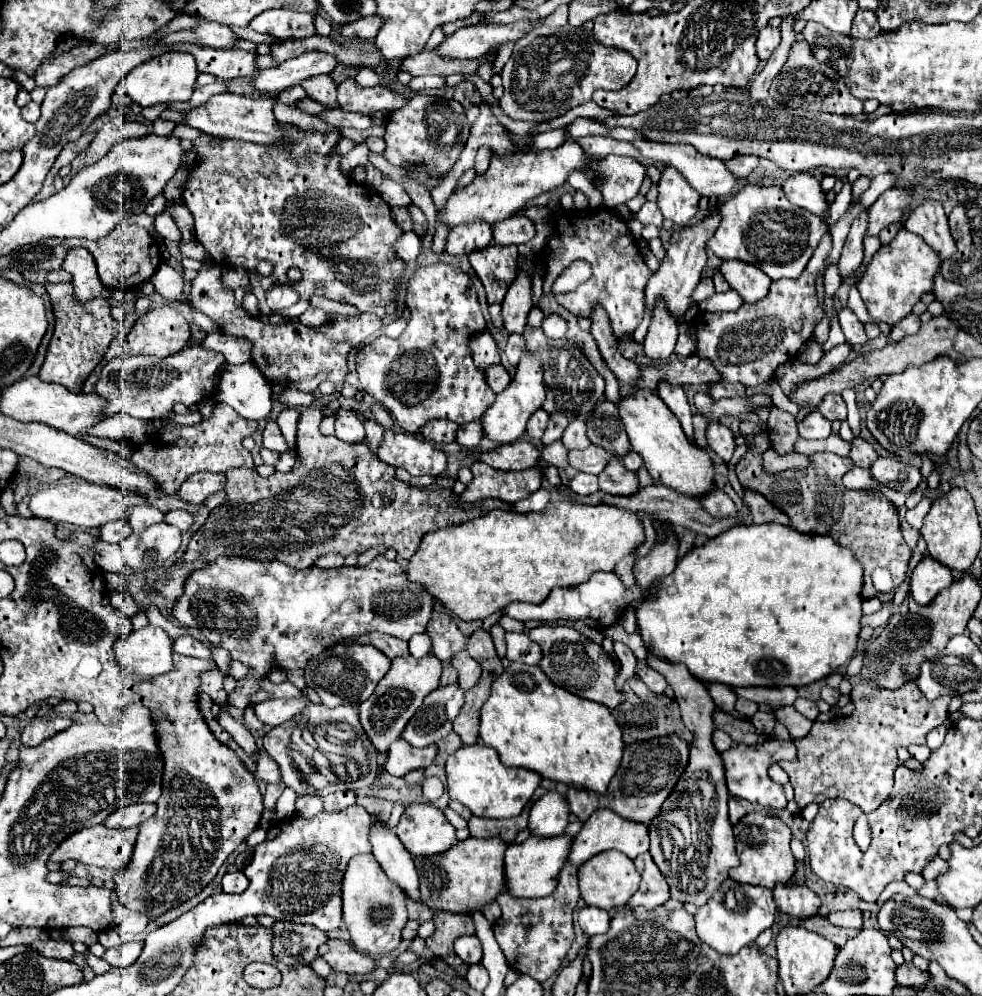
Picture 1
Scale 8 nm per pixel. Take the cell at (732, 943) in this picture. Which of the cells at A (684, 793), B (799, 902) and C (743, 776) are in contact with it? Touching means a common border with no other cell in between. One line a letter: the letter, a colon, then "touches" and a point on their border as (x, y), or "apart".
A: touches (713, 892)
B: touches (774, 901)
C: apart

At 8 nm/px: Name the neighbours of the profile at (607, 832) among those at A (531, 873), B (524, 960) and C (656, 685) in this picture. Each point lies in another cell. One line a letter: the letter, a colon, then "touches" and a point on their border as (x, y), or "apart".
A: touches (570, 849)
B: touches (573, 863)
C: apart

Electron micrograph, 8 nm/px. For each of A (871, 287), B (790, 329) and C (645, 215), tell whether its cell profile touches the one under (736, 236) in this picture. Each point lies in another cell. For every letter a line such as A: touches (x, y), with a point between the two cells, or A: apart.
A: apart
B: touches (806, 263)
C: apart

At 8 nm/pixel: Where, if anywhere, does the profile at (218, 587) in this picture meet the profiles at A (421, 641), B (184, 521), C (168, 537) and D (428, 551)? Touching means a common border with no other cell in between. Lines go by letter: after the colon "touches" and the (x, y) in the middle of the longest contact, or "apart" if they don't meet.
A: touches (415, 634)
B: apart
C: apart
D: touches (420, 584)

